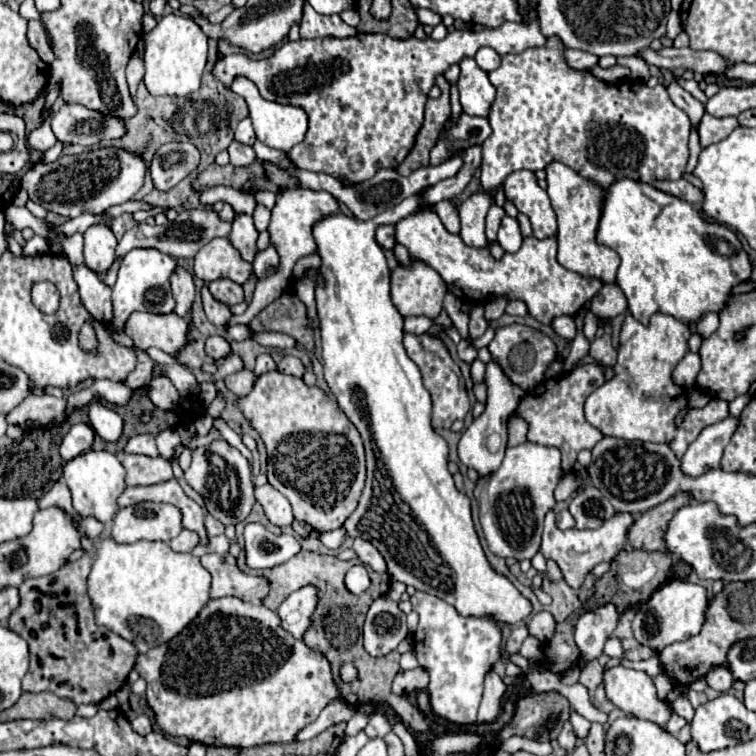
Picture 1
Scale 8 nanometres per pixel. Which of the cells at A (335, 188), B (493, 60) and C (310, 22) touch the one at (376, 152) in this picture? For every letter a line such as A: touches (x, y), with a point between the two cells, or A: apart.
A: touches (309, 169)
B: touches (490, 47)
C: touches (328, 36)

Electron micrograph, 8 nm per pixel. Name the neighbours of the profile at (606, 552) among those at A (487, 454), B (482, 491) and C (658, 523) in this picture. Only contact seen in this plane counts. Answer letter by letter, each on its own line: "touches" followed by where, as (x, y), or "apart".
A: apart
B: touches (543, 528)
C: touches (629, 529)

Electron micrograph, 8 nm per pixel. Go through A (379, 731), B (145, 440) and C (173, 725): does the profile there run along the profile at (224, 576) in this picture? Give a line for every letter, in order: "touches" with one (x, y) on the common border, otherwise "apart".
A: apart
B: apart
C: touches (236, 597)

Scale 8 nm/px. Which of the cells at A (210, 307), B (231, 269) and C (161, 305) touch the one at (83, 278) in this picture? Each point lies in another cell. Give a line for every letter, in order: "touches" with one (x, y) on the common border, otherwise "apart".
A: apart
B: apart
C: touches (111, 305)

